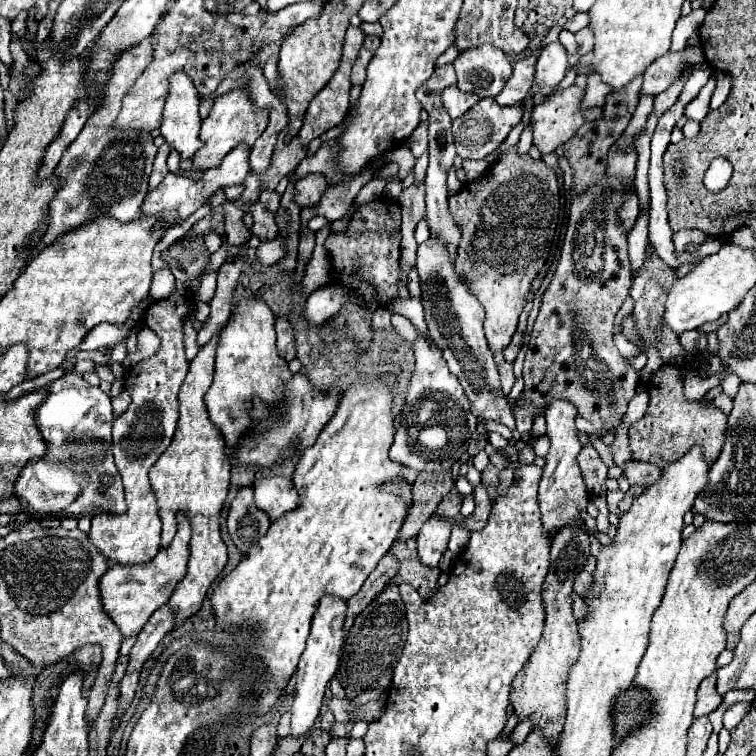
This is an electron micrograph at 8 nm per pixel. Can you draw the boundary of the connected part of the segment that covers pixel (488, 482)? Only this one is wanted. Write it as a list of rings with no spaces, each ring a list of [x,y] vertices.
[[[489,463],[487,469],[481,473],[481,485],[485,489],[489,489],[489,487],[499,489],[499,469],[493,463]]]

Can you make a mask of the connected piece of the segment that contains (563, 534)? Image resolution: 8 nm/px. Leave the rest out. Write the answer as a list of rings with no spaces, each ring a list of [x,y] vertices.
[[[569,525],[561,529],[551,543],[551,567],[543,585],[543,603],[545,603],[545,629],[539,645],[531,653],[525,667],[517,673],[511,689],[511,705],[521,719],[531,717],[533,727],[541,727],[545,739],[551,739],[551,745],[559,741],[559,733],[565,725],[565,689],[571,663],[579,657],[579,631],[577,619],[573,617],[573,583],[575,577],[585,567],[591,557],[591,535],[581,525]]]

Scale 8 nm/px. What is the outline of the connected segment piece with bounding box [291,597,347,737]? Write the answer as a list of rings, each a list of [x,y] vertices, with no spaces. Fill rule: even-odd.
[[[323,597],[319,601],[319,607],[313,615],[311,621],[311,633],[307,639],[307,647],[299,659],[297,671],[295,671],[295,701],[291,707],[291,735],[293,737],[301,737],[307,735],[307,731],[313,727],[319,711],[321,711],[321,703],[323,703],[323,695],[325,695],[325,687],[327,683],[333,679],[337,667],[339,667],[339,653],[345,641],[345,615],[347,615],[347,603],[339,597]]]

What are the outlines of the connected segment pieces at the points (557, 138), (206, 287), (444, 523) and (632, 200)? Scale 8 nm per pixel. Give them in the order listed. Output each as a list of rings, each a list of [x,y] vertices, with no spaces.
[[[571,85],[533,107],[529,125],[533,125],[533,143],[543,155],[567,143],[587,123],[587,109],[581,107],[583,95],[585,89]]]
[[[206,271],[201,275],[200,287],[196,292],[196,299],[205,303],[209,303],[214,296],[217,283],[217,272]]]
[[[435,515],[427,521],[427,525],[423,525],[417,535],[417,551],[421,565],[437,567],[443,551],[447,549],[451,527],[453,523],[449,519],[439,519]]]
[[[629,193],[627,199],[625,199],[625,203],[623,203],[623,207],[619,209],[619,215],[621,215],[621,221],[623,221],[625,229],[627,229],[627,233],[631,231],[631,225],[635,223],[637,213],[639,213],[639,199],[637,199],[637,195]]]

